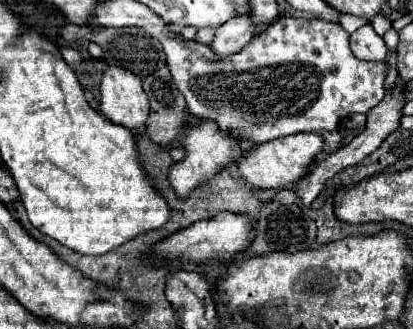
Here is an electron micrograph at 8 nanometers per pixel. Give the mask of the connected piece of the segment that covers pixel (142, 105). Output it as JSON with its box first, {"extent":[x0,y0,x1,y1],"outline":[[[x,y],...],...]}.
{"extent":[98,65,148,137],"outline":[[[106,65],[100,85],[98,111],[112,123],[132,131],[134,137],[142,135],[148,121],[148,97],[142,89],[140,77],[124,71],[122,67]]]}

